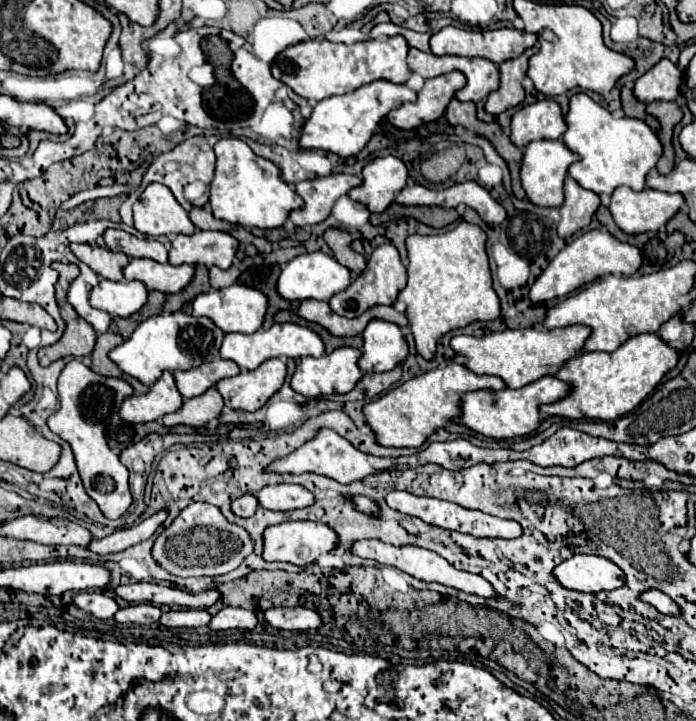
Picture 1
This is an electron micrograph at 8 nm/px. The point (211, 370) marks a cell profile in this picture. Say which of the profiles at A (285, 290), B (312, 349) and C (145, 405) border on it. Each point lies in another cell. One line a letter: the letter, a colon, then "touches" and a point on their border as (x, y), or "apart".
A: apart
B: touches (231, 360)
C: touches (176, 386)

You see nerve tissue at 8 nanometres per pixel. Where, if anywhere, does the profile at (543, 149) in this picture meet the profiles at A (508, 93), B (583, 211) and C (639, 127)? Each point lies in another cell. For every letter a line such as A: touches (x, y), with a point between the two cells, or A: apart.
A: apart
B: touches (563, 192)
C: touches (570, 150)

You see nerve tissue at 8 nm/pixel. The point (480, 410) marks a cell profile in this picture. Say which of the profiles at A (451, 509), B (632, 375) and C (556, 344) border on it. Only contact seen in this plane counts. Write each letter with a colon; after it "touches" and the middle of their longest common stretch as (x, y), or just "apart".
A: apart
B: touches (557, 400)
C: touches (530, 382)

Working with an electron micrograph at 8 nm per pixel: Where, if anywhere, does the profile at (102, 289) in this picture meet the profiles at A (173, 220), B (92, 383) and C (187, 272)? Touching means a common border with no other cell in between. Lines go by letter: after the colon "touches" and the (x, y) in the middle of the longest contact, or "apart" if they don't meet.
A: apart
B: apart
C: touches (137, 280)

